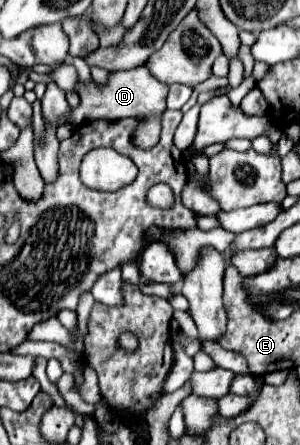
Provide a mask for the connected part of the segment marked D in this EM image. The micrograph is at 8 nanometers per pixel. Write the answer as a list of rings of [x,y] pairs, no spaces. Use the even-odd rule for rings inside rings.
[[[62,65],[56,71],[48,75],[48,83],[56,83],[62,91],[76,91],[80,93],[80,105],[76,109],[72,109],[70,119],[72,125],[84,125],[90,123],[94,119],[124,119],[124,117],[136,117],[138,119],[138,127],[134,131],[134,147],[138,149],[152,149],[158,139],[160,139],[160,117],[166,109],[166,97],[168,97],[168,85],[160,83],[150,71],[148,67],[140,65],[128,71],[112,71],[108,75],[108,81],[104,85],[96,85],[94,81],[90,83],[80,83],[78,81],[78,73],[74,69],[74,65]]]

